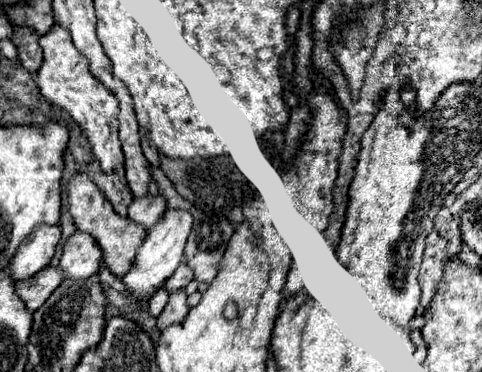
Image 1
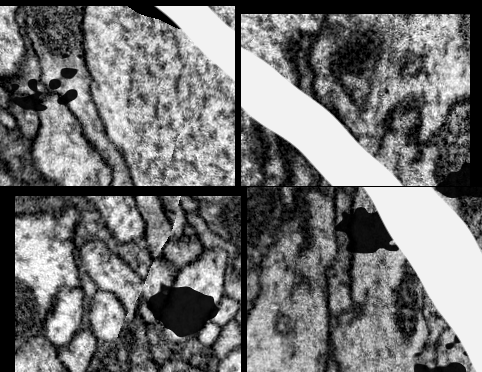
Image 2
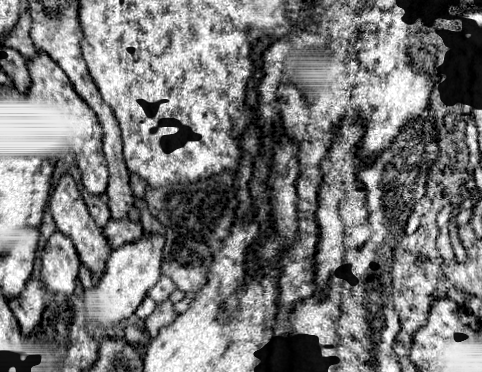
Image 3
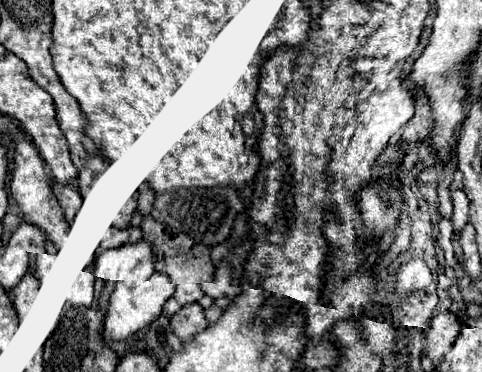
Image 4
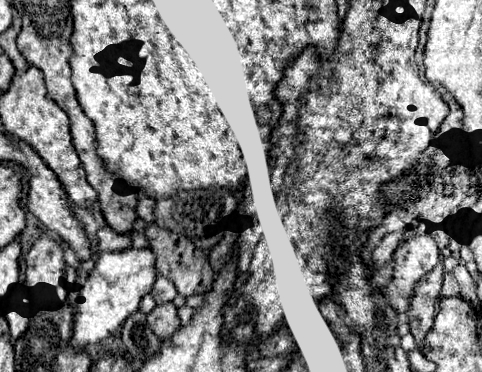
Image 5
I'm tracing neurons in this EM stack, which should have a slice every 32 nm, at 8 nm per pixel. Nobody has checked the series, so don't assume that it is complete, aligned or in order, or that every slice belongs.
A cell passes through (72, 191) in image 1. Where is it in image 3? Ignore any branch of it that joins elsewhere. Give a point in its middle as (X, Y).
(69, 208)

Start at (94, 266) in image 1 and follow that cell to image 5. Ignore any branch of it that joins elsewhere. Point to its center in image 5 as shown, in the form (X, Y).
(45, 269)

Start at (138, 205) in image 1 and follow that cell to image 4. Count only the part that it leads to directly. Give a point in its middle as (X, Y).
(110, 238)

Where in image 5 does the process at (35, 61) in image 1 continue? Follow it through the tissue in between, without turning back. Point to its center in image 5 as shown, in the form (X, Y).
(0, 66)

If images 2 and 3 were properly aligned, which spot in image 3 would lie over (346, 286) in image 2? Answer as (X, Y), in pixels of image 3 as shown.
(305, 271)

